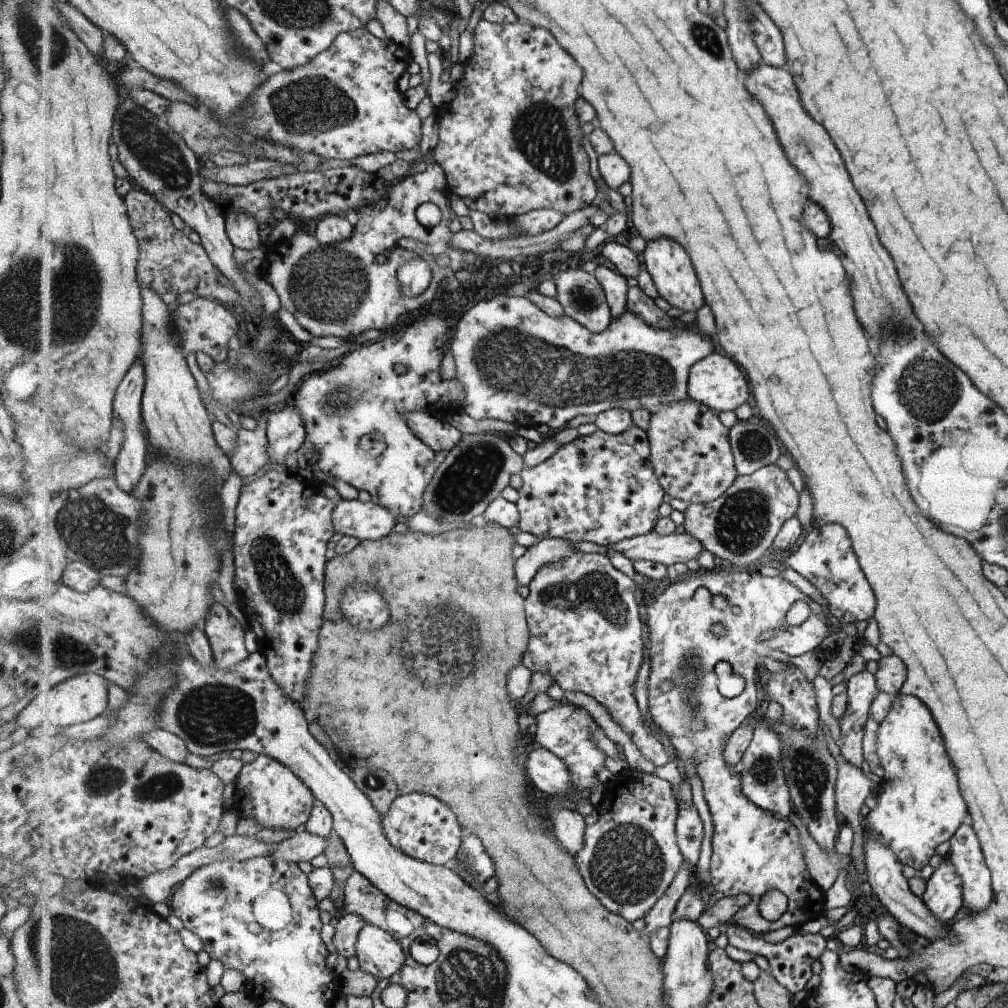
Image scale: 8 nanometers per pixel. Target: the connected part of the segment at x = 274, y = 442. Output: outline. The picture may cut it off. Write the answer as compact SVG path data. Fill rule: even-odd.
M293 402L268 418L269 464L285 464L287 456L297 452L306 439L305 425Z

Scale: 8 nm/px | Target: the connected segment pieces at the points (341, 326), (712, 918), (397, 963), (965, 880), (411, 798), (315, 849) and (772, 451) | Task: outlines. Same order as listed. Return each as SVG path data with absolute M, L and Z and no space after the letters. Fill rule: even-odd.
M437 162L429 163L422 172L411 172L402 178L392 181L389 184L388 195L381 197L378 201L366 204L359 210L358 222L354 225L354 233L344 241L333 244L321 243L317 235L309 231L297 230L289 239L281 239L275 245L267 249L263 258L262 271L260 275L268 282L279 296L280 306L289 311L297 320L298 324L313 337L338 336L339 338L349 338L357 336L369 328L385 330L393 326L403 314L415 312L429 304L433 300L434 292L441 286L445 277L455 277L457 271L463 269L479 269L481 256L471 251L454 247L454 233L451 232L449 224L455 211L452 209L448 193L448 180L445 171ZM424 202L434 202L443 213L441 224L434 227L426 227L419 222L416 210ZM404 238L414 238L424 242L428 248L423 254L419 254L403 248L399 242ZM389 250L389 256L382 264L377 262L377 256L385 254ZM445 255L450 259L447 267L439 266L435 262L439 256ZM417 259L425 259L430 264L434 272L431 286L417 296L407 296L403 292L398 272L399 269L409 262Z
M741 893L736 897L723 897L717 901L712 907L707 909L698 920L703 929L709 930L709 928L719 928L723 924L729 924L733 921L733 918L739 910L741 910L746 904L751 902L751 896L745 893Z
M366 924L356 944L359 968L376 976L377 980L393 976L406 959L402 946L384 928Z
M968 818L949 838L947 862L952 864L960 878L962 908L971 913L984 911L991 902L991 884L989 870L983 864L984 858L976 834Z
M425 793L400 795L383 819L383 830L389 842L410 857L434 865L447 865L460 851L464 836L459 818L448 804L433 795Z
M305 830L302 833L293 833L292 836L283 837L270 852L270 856L278 861L301 864L311 862L319 855L326 852L328 838L310 833Z
M759 414L747 421L738 421L728 432L736 458L739 475L750 475L756 470L777 462L781 452L779 438L771 426L765 426Z

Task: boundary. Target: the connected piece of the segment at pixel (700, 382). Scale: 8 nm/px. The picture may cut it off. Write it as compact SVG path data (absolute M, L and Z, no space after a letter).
M711 353L692 366L688 391L691 398L715 410L737 410L749 400L749 384L737 362L721 353Z

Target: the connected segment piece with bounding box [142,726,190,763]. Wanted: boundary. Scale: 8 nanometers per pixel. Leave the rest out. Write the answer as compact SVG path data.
M155 727L146 732L142 739L147 741L155 750L164 754L169 760L184 763L189 756L190 750L187 748L187 743L174 732L169 731L167 727Z

